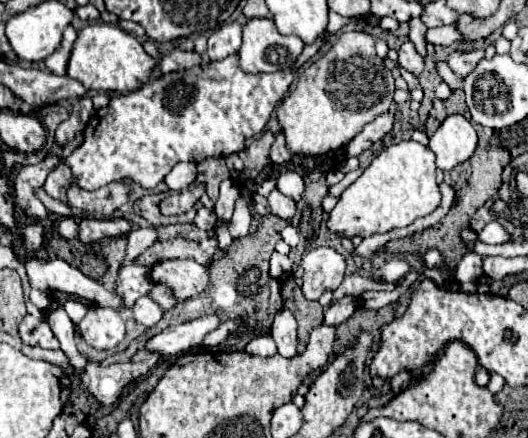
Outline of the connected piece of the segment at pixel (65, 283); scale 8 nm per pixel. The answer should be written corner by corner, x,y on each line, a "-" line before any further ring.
29,259
25,261
25,269
31,281
31,287
37,287
41,291
57,289
71,295
79,295
99,307
111,307
115,311
125,311
125,305
117,293
107,291
101,283
85,277
79,269
71,267
63,259

